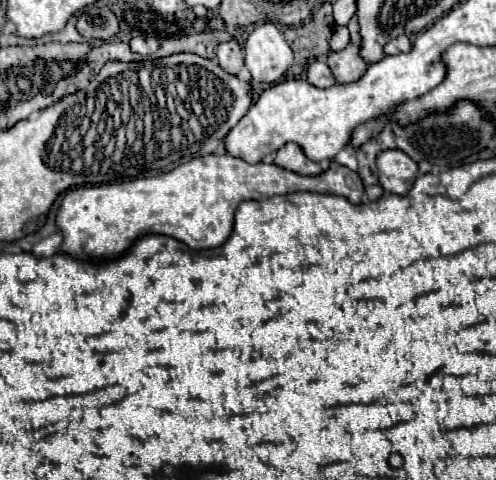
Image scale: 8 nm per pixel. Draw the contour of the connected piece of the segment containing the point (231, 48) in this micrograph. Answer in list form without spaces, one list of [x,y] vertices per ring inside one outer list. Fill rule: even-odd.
[[[235,40],[219,44],[219,48],[217,48],[217,60],[219,60],[219,66],[225,72],[239,74],[239,70],[243,68],[243,48]]]

